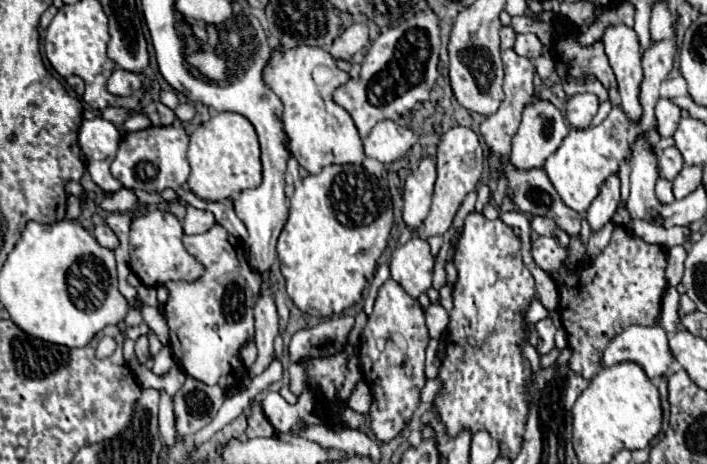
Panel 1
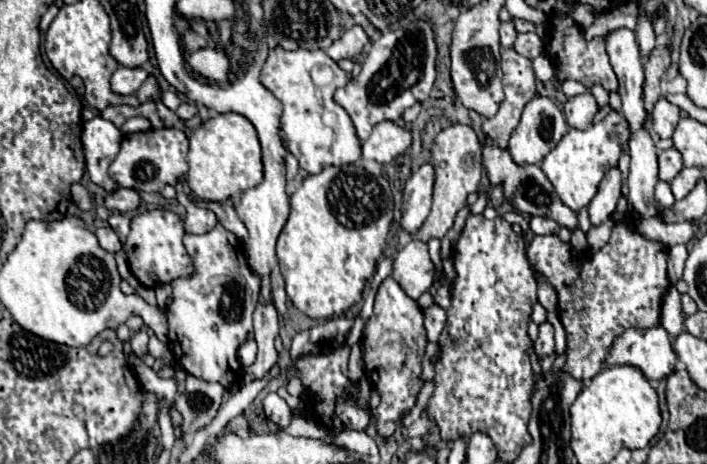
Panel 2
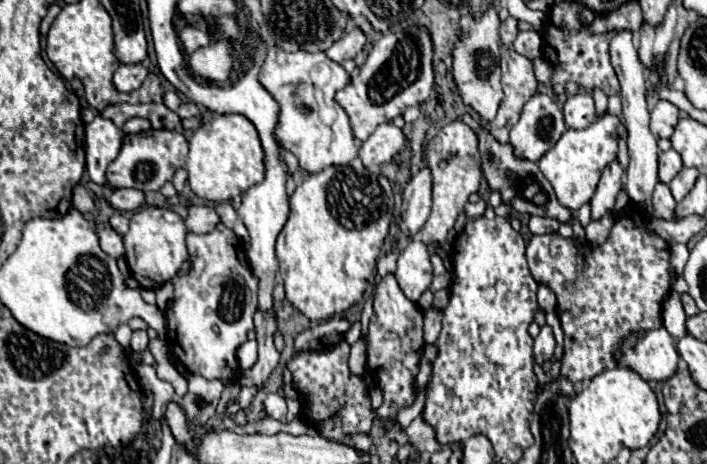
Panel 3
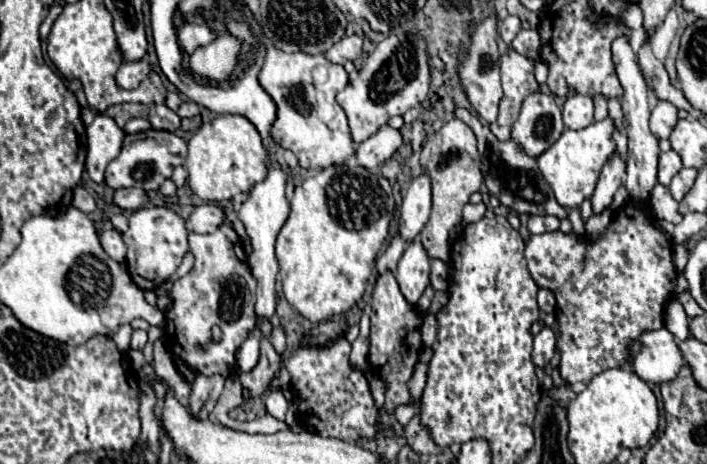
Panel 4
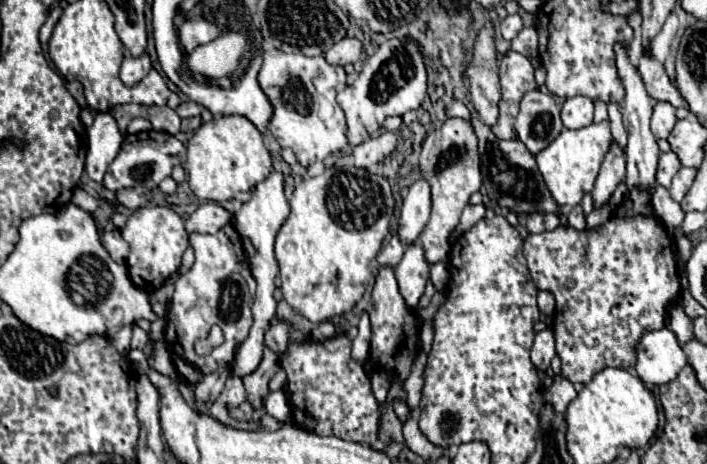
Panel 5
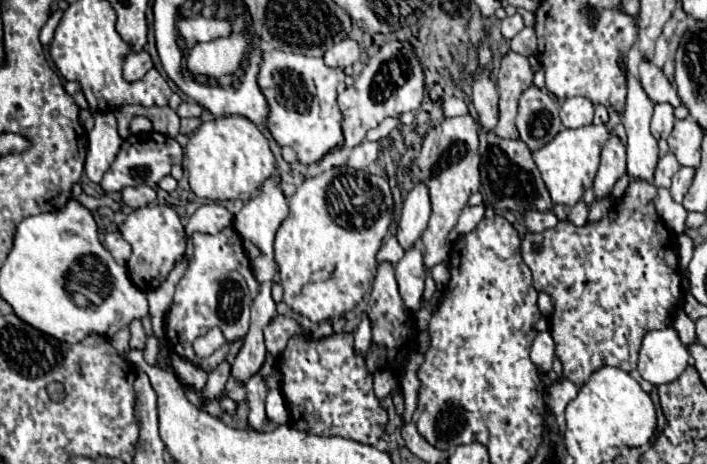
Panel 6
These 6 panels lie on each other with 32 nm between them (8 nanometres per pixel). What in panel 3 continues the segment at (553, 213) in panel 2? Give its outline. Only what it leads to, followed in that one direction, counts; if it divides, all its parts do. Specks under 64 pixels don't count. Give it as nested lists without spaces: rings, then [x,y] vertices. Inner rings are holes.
[[[464,114],[462,120],[476,132],[478,146],[480,146],[480,156],[482,156],[484,178],[488,180],[488,186],[490,186],[492,192],[500,192],[504,204],[510,204],[516,212],[526,212],[526,214],[532,214],[532,216],[552,216],[560,222],[572,222],[572,212],[556,200],[556,194],[552,192],[552,186],[548,184],[548,180],[544,180],[544,174],[540,172],[536,162],[526,160],[526,158],[518,158],[514,154],[512,144],[500,144],[484,128],[484,124],[478,122],[476,118],[472,118],[470,114]]]

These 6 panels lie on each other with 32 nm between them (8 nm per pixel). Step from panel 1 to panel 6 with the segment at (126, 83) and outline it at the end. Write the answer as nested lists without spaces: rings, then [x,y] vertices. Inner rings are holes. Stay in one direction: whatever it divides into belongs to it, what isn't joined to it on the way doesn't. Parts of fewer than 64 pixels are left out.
[[[146,50],[130,52],[126,58],[126,64],[124,64],[124,78],[130,82],[140,80],[140,76],[144,76],[150,68],[152,68],[152,60]]]

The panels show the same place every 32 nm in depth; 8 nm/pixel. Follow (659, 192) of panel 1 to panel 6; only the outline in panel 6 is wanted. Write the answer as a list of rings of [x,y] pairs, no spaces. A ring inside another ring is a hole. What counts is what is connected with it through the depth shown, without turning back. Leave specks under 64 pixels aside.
[[[660,188],[658,190],[658,196],[656,196],[656,210],[660,214],[660,218],[664,220],[664,224],[668,228],[672,228],[676,234],[682,234],[684,232],[684,222],[686,222],[686,208],[678,202],[672,200],[670,192],[666,188]]]

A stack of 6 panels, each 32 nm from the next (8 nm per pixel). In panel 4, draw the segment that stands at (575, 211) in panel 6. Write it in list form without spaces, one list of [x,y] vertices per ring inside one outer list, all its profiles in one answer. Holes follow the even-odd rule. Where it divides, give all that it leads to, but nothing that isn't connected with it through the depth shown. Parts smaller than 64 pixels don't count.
[[[580,208],[570,210],[568,220],[570,220],[570,224],[572,224],[572,230],[582,236],[582,234],[584,234],[584,220],[582,220],[582,216],[580,216]]]

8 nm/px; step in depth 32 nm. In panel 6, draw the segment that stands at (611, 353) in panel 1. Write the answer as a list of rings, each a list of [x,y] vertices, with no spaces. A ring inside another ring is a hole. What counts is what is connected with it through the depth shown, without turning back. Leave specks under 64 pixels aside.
[[[674,328],[652,330],[644,336],[638,358],[638,372],[654,386],[660,386],[676,380],[688,366],[688,360],[690,354]]]

